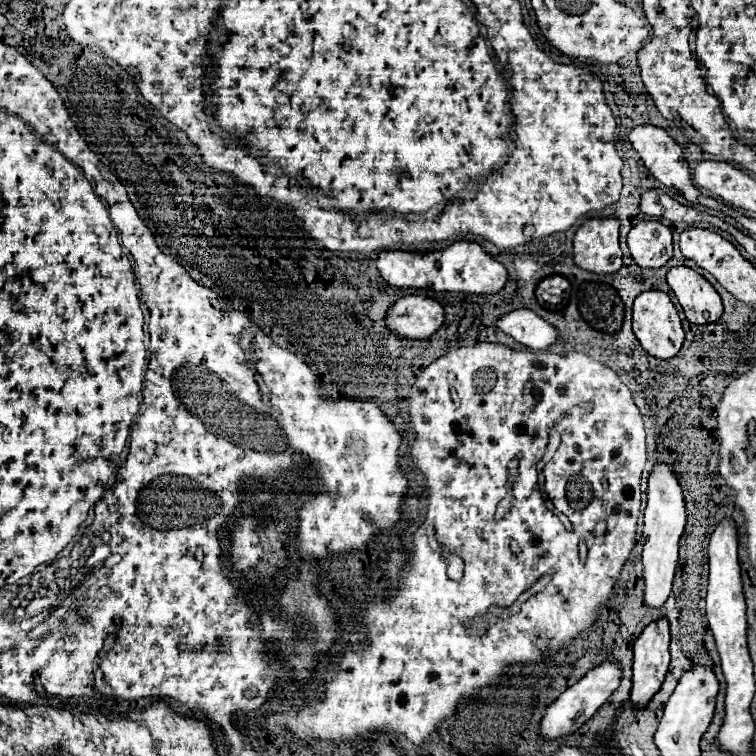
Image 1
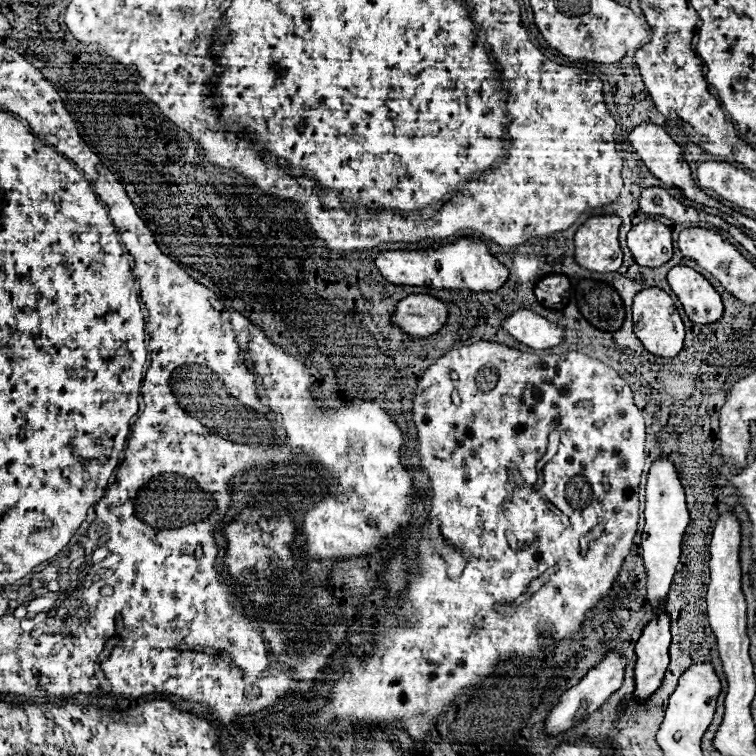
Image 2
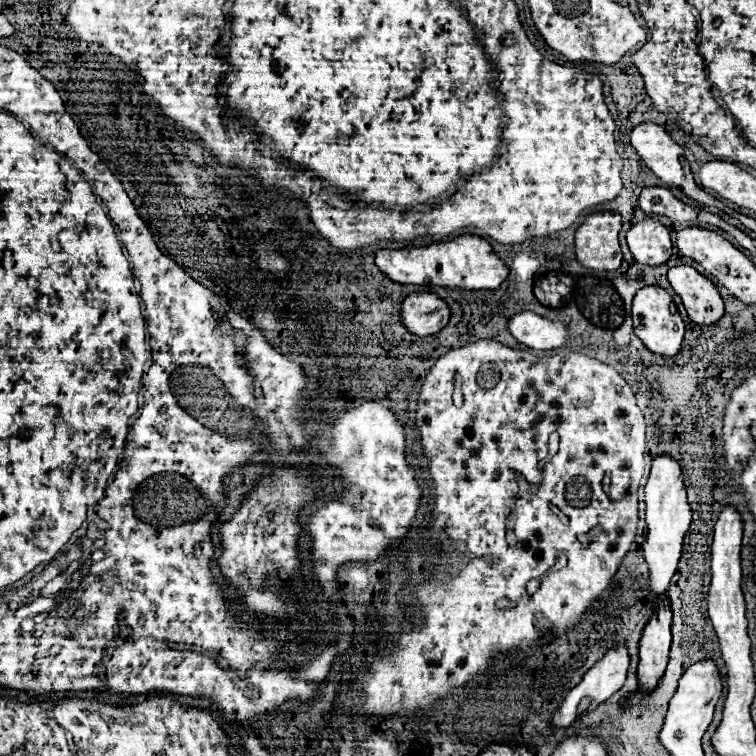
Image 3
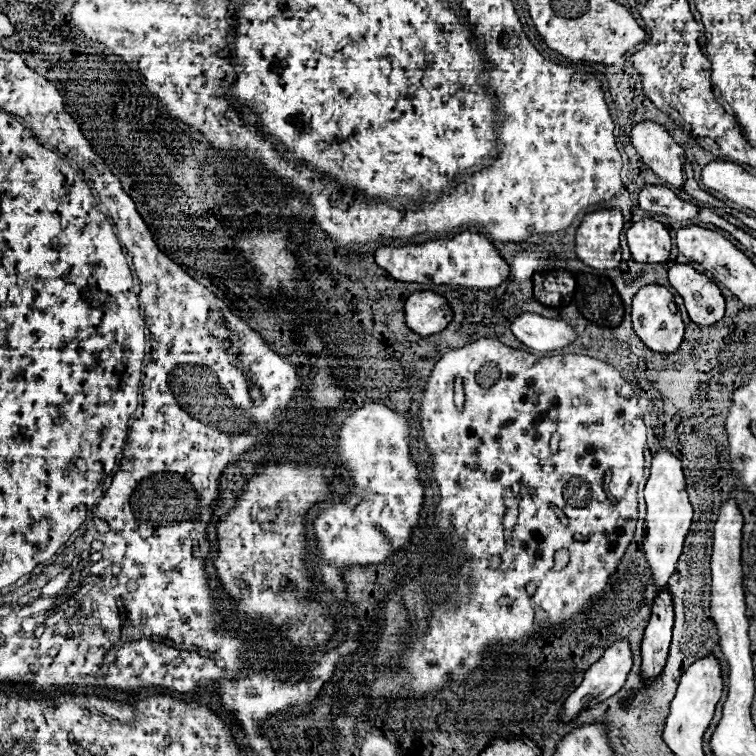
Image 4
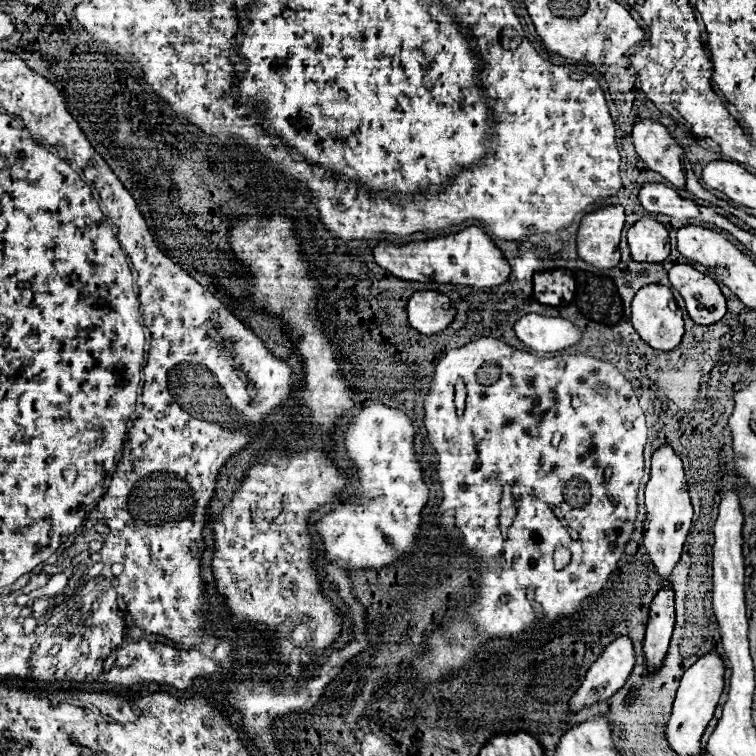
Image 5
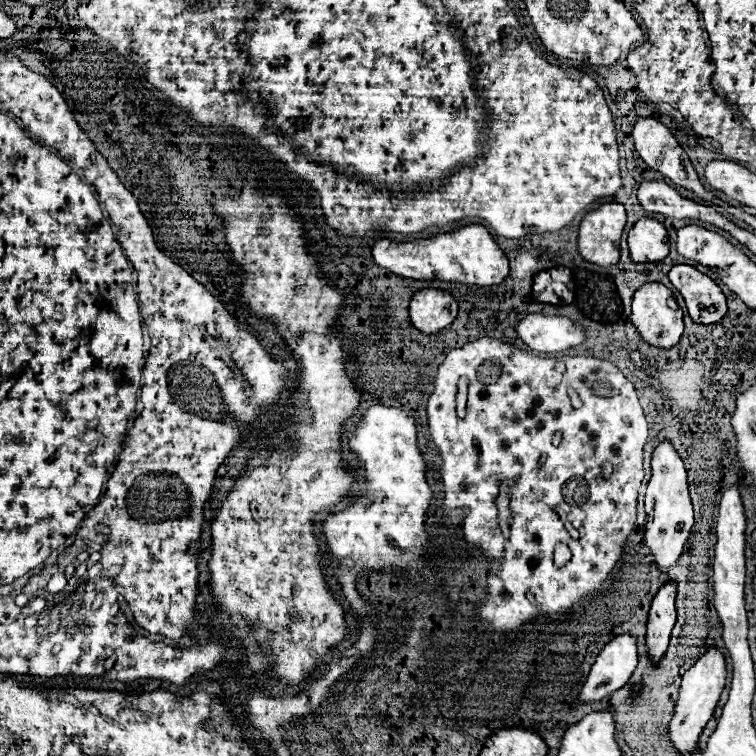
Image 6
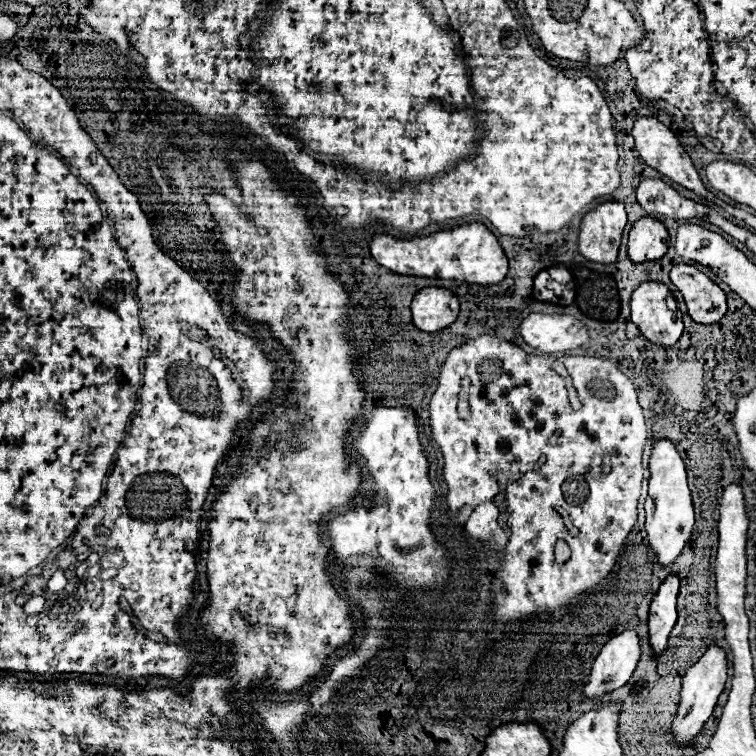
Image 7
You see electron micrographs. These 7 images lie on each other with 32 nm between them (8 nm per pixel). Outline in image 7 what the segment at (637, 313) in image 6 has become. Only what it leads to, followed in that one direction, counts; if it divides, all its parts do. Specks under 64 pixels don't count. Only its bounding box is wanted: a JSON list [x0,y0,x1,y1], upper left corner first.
[632,282,682,346]

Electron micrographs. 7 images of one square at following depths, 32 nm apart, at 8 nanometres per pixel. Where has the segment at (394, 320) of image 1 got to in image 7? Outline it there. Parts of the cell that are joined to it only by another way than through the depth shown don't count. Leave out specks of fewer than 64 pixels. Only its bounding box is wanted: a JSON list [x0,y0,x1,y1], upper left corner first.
[412,288,460,332]

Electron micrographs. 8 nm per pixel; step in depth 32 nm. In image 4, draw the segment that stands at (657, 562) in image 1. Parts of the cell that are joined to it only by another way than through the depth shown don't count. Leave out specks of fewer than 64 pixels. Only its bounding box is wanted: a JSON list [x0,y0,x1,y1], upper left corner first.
[642,450,692,592]

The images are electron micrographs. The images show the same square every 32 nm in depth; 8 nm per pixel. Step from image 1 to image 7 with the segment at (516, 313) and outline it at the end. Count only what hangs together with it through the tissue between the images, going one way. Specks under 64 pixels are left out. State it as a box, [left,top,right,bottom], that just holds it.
[520,314,588,354]

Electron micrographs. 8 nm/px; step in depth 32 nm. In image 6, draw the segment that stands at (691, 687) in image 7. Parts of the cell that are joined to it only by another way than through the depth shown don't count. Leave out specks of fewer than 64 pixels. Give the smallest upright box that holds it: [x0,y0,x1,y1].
[668,648,726,754]

